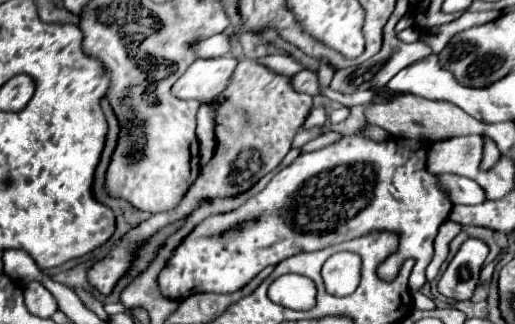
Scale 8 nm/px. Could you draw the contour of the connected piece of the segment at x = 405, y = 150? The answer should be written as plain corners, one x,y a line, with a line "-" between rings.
351,135
323,149
299,155
289,167
281,169
269,181
269,185
257,195
253,195
247,203
229,213
211,215
205,221
201,221
175,247
167,265
159,271
157,275
159,293
165,299
173,301
189,297
193,291
231,293
249,283
267,265
277,265
283,259
297,255
301,251
317,251
347,239
361,237
375,229
399,233
398,253
391,255
395,267
391,271
391,279
397,275
397,269
405,259
413,258
416,263
410,273
408,287
411,292
418,291
425,283
425,267
433,259
433,239
437,235
437,229
451,211
447,195
443,193
443,189
439,189
435,177
427,171
427,149
429,149
427,145
429,143
411,139
389,139
383,143
375,143
371,139

